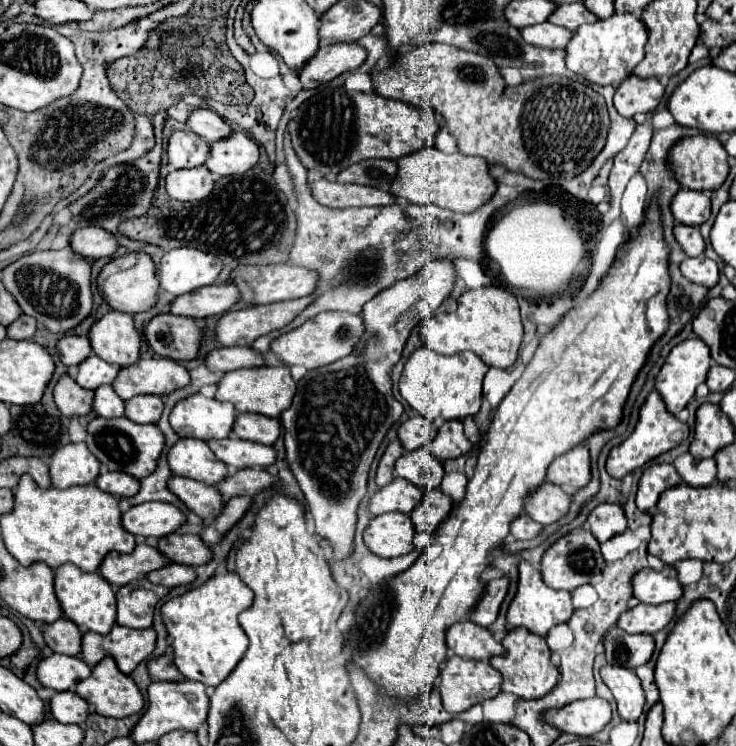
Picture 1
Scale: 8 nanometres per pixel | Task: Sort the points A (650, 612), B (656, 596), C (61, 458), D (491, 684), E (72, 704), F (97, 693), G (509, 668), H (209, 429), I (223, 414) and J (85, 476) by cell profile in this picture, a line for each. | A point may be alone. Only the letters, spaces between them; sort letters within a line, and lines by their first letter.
A
B
C J
D
E
F
G
H I

